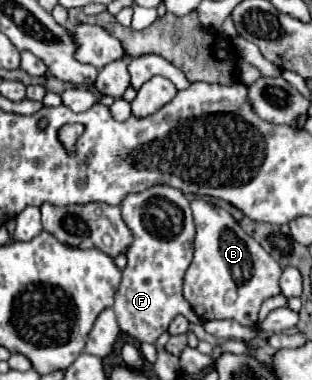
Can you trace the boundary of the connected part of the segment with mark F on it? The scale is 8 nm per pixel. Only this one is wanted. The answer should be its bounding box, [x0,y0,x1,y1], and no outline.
[113,184,201,344]

